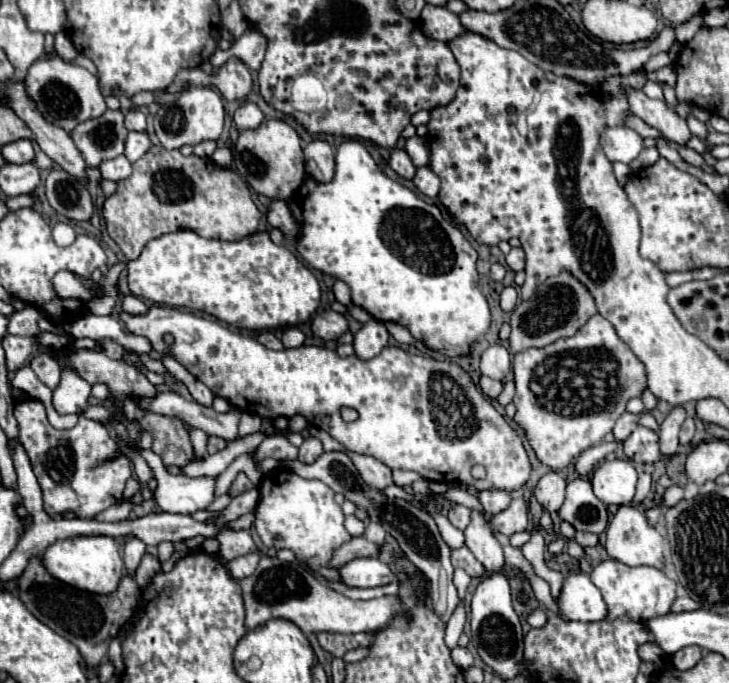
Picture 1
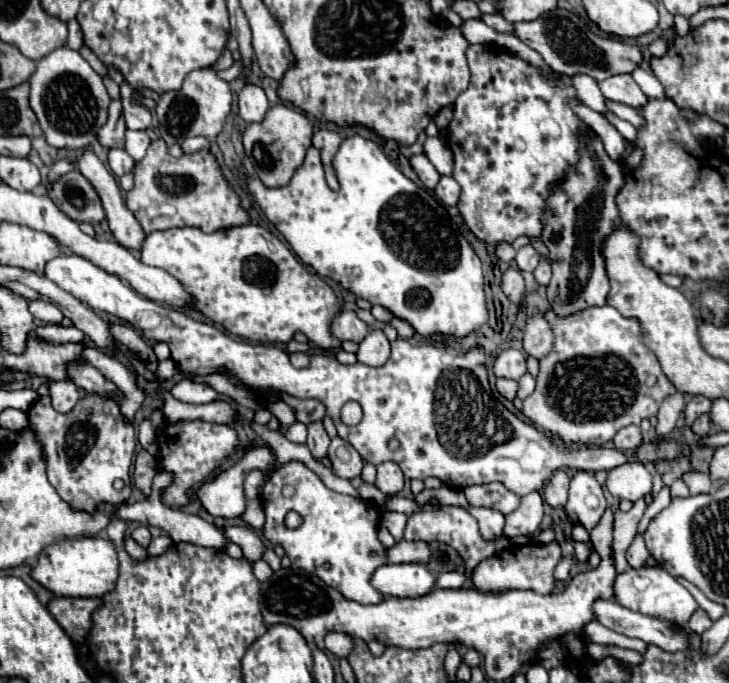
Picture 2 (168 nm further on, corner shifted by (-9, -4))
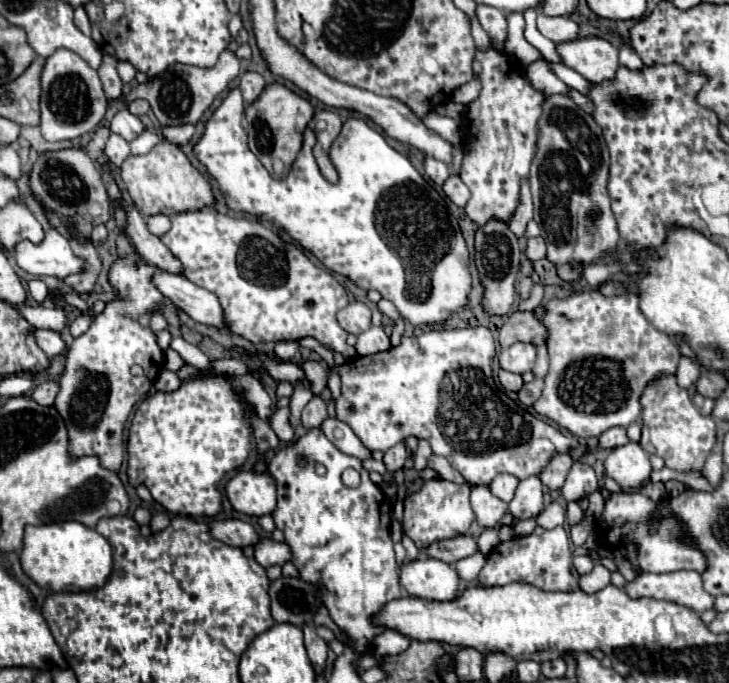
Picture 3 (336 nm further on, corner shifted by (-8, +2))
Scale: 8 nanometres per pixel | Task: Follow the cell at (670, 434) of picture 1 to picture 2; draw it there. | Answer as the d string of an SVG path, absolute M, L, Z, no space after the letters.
M695 395L695 397L691 397L691 399L689 399L689 403L687 403L687 407L685 407L687 425L691 425L699 415L709 413L711 405L713 405L713 401L711 401L709 397L705 397L705 395Z

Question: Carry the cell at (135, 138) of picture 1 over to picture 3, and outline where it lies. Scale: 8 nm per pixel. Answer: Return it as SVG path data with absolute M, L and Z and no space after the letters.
M120 111L120 113L116 113L116 117L112 119L110 131L122 135L126 141L134 141L138 135L144 133L144 125L142 125L142 121L140 121L138 117L134 117L132 113Z

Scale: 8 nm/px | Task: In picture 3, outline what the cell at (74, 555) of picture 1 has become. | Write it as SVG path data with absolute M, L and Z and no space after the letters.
M64 521L52 525L28 525L24 529L24 549L20 555L24 573L40 587L54 593L78 593L100 589L112 573L112 547L98 531L78 523Z

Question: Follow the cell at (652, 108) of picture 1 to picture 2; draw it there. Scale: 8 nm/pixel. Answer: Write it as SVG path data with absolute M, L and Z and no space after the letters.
M611 75L603 81L597 81L601 93L617 103L625 103L633 109L643 107L647 103L647 97L641 93L639 85L631 79L631 75Z

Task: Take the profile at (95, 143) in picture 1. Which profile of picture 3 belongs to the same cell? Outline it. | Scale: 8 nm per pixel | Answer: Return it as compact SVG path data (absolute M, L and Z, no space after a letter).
M104 57L102 61L102 69L98 69L100 81L104 85L104 93L108 101L118 101L124 97L124 85L116 73L116 59L114 57Z

